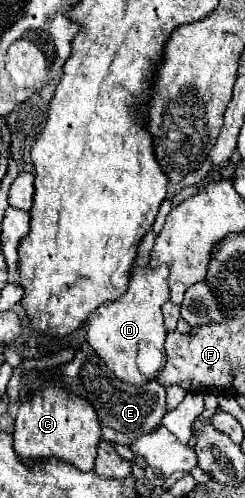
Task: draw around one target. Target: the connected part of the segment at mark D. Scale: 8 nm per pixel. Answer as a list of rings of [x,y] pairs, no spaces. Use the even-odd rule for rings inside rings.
[[[132,267],[128,291],[110,303],[104,303],[88,317],[88,343],[102,357],[106,367],[124,383],[146,385],[160,375],[164,367],[166,329],[162,305],[168,301],[168,269]]]

